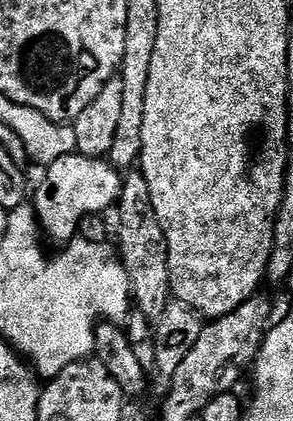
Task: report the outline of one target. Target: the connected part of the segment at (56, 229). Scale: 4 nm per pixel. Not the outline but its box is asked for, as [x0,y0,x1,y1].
[33,153,124,244]

